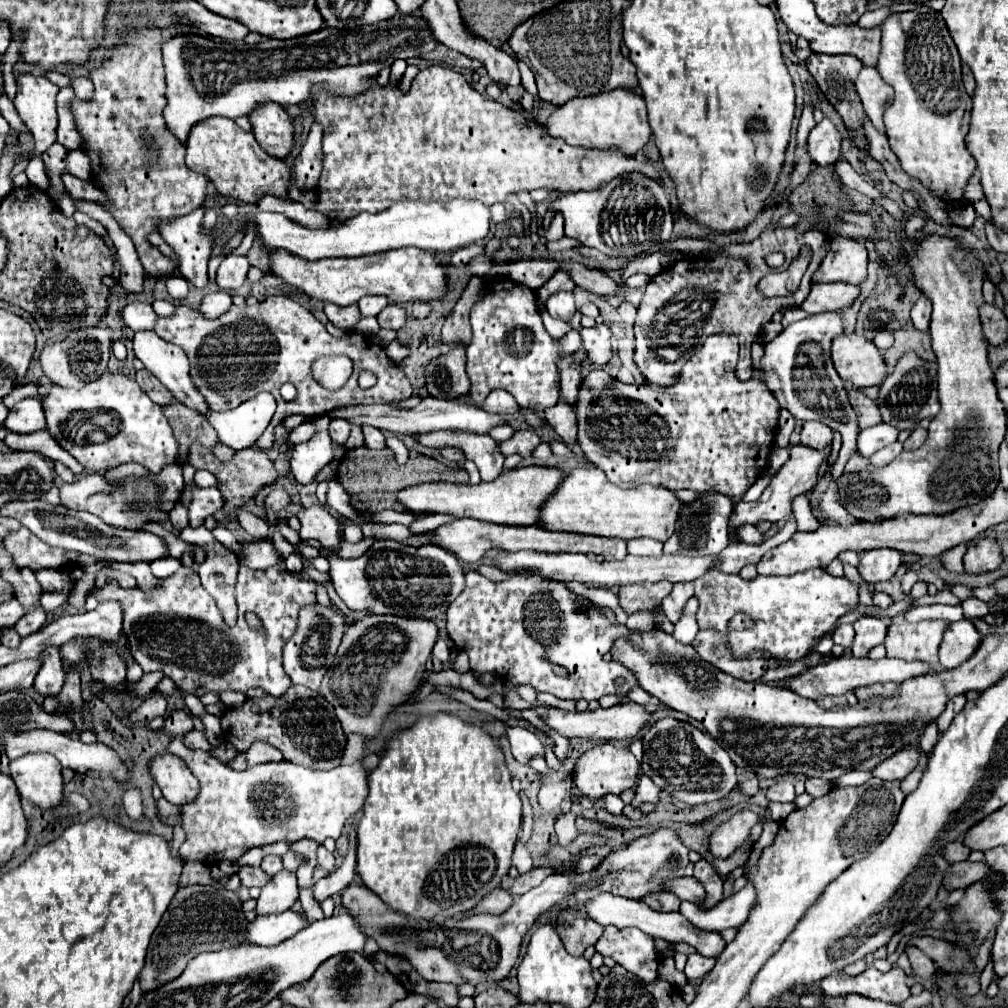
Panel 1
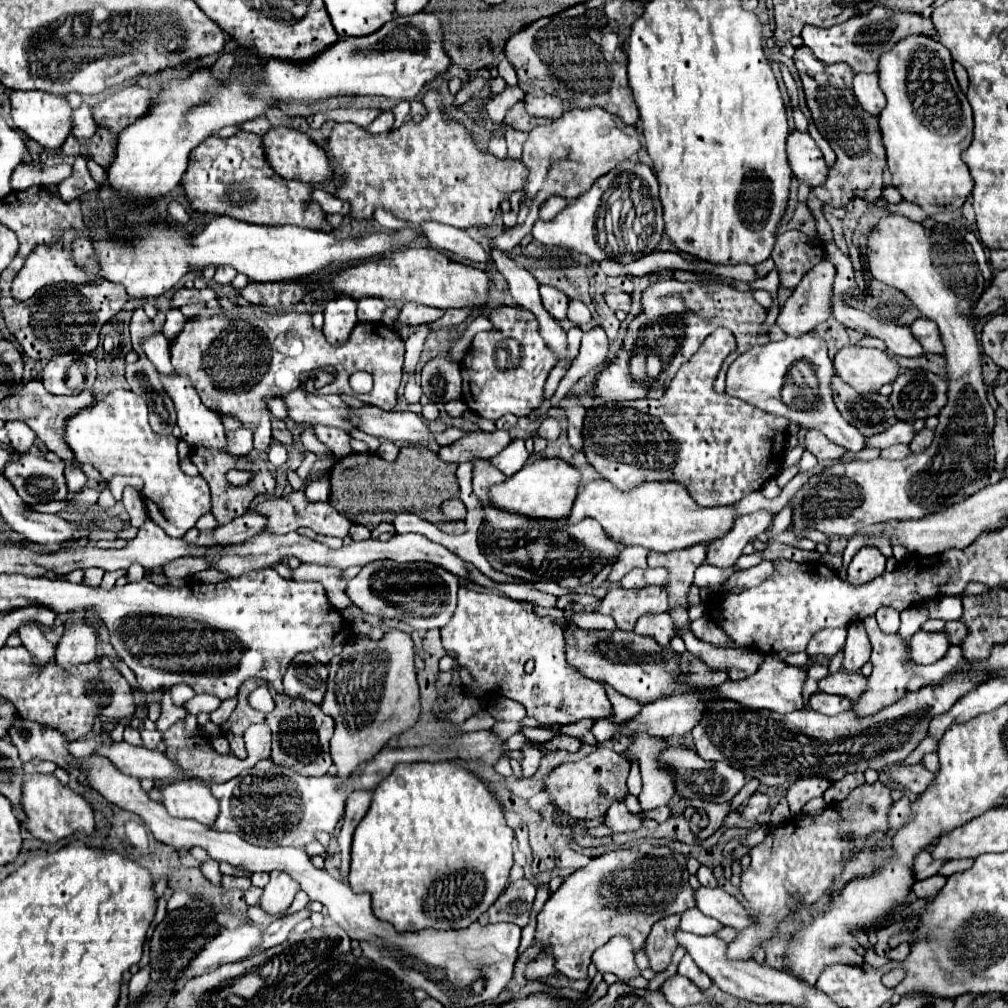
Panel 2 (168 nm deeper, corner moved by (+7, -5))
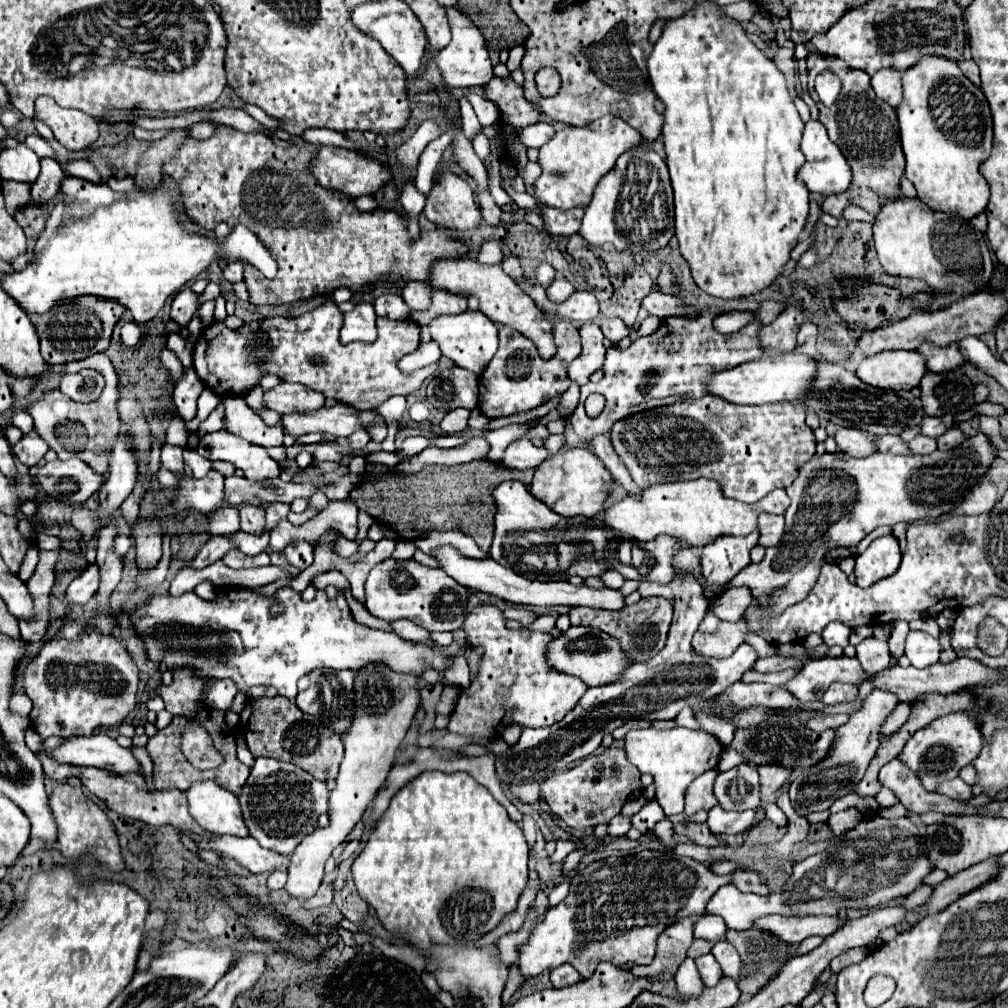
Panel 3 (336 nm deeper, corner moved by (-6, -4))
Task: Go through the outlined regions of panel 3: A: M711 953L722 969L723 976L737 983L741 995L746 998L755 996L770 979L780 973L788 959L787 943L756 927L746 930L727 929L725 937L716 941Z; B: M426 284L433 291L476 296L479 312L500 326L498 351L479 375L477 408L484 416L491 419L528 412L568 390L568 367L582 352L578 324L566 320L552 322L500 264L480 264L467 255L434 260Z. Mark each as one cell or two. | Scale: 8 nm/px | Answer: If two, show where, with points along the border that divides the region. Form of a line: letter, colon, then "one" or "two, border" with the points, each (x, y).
A: two, border (723, 938), (735, 948), (743, 962), (742, 978), (737, 983)
B: two, border (554, 322), (552, 341), (555, 351), (548, 358), (544, 358), (519, 331), (500, 327)

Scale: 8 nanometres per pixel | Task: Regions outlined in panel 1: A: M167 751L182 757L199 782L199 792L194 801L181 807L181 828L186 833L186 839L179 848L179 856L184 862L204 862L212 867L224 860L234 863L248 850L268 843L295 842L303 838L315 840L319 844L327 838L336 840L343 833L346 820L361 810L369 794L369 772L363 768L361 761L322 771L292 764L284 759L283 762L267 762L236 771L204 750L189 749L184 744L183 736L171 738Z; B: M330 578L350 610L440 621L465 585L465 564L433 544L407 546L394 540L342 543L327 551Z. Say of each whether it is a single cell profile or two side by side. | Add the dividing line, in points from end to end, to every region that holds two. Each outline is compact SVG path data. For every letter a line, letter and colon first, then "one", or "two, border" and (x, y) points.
A: one
B: two, border (373, 541), (364, 552), (354, 557), (339, 555), (333, 550)

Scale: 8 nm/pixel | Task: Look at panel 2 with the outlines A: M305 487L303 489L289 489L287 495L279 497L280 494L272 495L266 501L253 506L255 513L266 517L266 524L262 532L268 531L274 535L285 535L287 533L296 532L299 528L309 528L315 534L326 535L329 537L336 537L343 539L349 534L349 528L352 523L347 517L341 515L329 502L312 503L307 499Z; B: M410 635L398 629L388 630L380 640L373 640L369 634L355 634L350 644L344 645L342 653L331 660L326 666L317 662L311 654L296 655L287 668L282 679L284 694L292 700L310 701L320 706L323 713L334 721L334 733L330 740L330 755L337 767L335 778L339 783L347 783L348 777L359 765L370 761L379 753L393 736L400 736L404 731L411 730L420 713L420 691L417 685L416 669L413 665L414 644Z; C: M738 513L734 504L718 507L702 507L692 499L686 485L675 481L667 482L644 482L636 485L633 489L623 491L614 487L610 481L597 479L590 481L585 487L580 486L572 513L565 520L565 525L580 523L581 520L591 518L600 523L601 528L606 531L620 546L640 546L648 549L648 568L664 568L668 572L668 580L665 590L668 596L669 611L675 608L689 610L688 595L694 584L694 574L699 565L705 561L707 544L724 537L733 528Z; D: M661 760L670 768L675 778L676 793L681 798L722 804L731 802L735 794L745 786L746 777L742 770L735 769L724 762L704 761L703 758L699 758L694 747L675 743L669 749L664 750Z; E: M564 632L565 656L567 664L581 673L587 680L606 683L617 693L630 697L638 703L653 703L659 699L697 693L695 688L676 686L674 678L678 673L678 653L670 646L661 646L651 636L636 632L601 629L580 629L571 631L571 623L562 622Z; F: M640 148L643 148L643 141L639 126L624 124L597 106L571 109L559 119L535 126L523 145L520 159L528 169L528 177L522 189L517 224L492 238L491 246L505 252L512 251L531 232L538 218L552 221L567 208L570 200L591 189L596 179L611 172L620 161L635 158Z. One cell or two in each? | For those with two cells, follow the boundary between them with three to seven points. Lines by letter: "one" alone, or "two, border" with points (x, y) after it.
A: one
B: two, border (328, 666), (326, 692), (322, 703), (319, 705)
C: two, border (706, 544), (702, 542), (684, 549), (667, 552), (648, 550)
D: one
E: one
F: two, border (568, 201), (561, 196), (550, 197), (538, 209), (540, 217)

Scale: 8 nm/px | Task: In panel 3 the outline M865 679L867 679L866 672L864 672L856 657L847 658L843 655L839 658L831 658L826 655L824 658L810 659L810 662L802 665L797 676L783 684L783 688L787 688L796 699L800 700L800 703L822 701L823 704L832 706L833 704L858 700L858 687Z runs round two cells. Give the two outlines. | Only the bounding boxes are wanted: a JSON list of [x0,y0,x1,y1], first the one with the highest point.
[[783,656,867,703],[821,683,858,706]]

